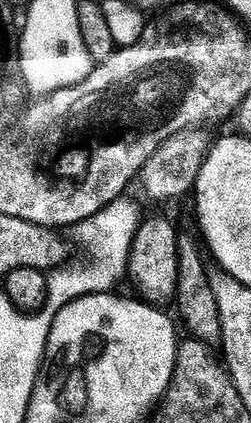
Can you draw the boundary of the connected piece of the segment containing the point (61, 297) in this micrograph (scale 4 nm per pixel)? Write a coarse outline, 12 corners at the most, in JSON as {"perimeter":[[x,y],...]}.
{"perimeter":[[117,200],[75,227],[84,259],[49,273],[48,318],[128,273],[142,223]]}

